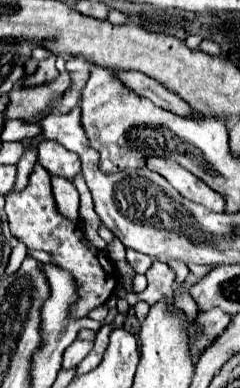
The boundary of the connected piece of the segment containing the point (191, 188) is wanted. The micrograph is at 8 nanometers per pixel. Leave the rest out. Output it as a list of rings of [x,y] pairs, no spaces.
[[[150,156],[147,157],[146,167],[150,171],[160,173],[188,201],[200,203],[216,213],[224,211],[224,197],[220,193],[212,191],[208,185],[204,185],[204,181],[200,181],[196,175],[192,175],[178,163],[174,163],[166,157]]]

